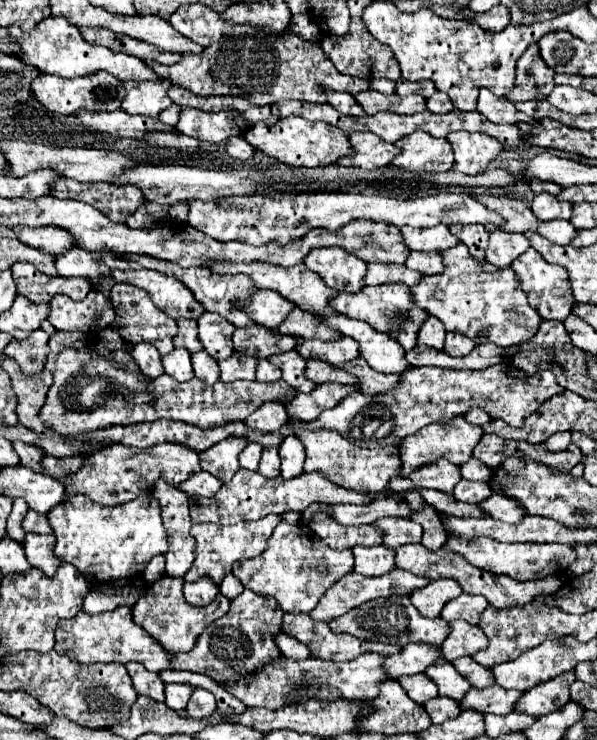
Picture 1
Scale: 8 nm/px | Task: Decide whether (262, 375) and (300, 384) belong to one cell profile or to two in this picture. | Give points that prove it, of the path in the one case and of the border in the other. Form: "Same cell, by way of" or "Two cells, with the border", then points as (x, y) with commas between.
Two cells, with the border (269, 359), (269, 362), (272, 362), (275, 366), (277, 366), (277, 368), (280, 370), (280, 373), (282, 373), (282, 379)

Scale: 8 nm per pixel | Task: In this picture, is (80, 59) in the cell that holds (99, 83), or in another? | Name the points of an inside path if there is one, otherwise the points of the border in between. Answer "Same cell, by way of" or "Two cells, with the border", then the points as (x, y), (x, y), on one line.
Two cells, with the border (42, 73), (63, 78), (76, 78), (105, 71), (124, 81)

